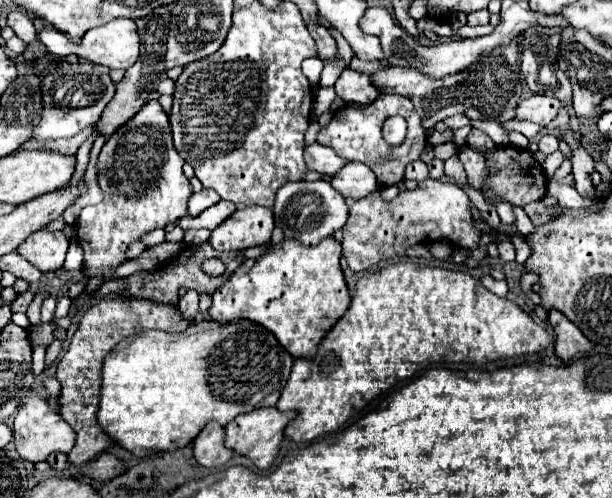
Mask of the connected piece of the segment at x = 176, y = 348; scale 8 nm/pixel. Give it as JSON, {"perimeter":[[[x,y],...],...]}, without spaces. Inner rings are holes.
{"perimeter":[[[202,320],[176,334],[164,330],[142,330],[140,334],[118,342],[104,358],[98,424],[114,442],[118,442],[118,446],[140,458],[184,448],[210,420],[226,426],[240,414],[264,406],[276,406],[292,364],[294,358],[278,344],[278,340],[266,328],[250,320],[230,324]]]}

